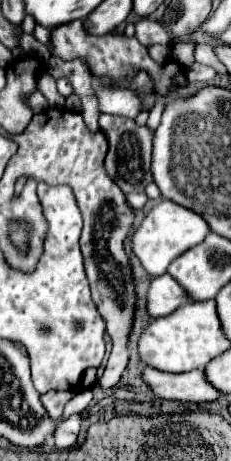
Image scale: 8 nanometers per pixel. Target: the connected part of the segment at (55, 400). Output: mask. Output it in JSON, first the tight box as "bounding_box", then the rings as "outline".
{"bounding_box":[41,391,75,417],"outline":[[[51,391],[41,395],[41,401],[45,405],[45,409],[53,415],[53,417],[61,417],[65,403],[75,395],[75,391]]]}

